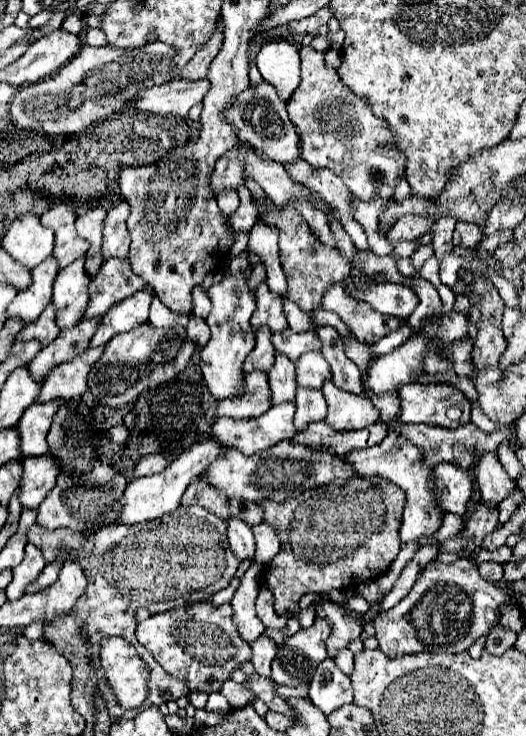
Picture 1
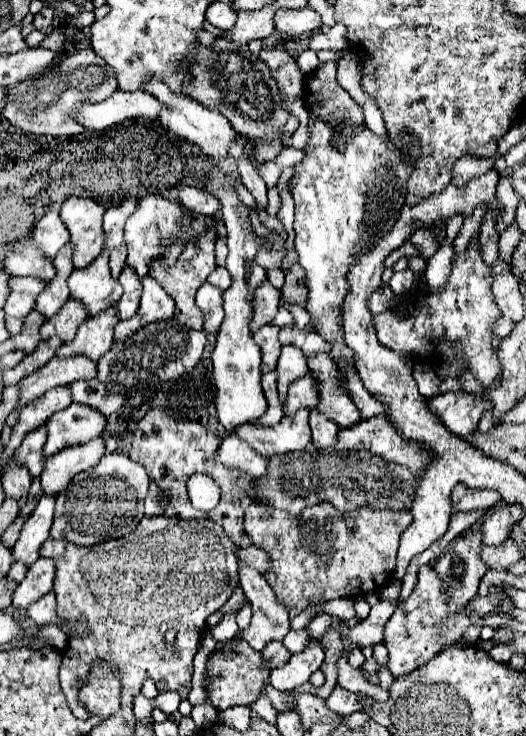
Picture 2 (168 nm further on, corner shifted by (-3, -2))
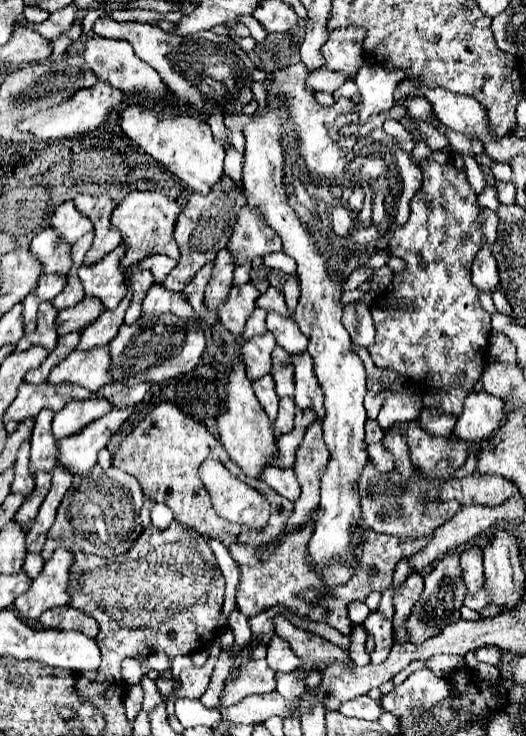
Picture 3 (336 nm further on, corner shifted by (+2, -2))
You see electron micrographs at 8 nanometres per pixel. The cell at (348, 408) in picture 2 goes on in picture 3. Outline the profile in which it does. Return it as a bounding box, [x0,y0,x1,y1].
[293,352,323,420]

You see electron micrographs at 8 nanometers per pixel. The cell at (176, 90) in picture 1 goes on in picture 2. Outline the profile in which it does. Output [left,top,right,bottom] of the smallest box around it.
[74,90,166,130]

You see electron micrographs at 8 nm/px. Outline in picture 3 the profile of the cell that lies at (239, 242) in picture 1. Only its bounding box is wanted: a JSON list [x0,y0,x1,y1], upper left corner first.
[111,192,179,268]

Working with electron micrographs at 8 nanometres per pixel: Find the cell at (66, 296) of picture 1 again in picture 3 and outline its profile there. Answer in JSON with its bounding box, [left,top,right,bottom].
[79,246,127,310]

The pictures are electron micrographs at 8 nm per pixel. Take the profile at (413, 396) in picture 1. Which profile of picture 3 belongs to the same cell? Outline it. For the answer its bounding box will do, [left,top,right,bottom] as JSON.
[455,392,505,440]

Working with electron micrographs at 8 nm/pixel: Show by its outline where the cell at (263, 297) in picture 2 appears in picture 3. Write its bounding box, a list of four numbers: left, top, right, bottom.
[217,282,259,336]

